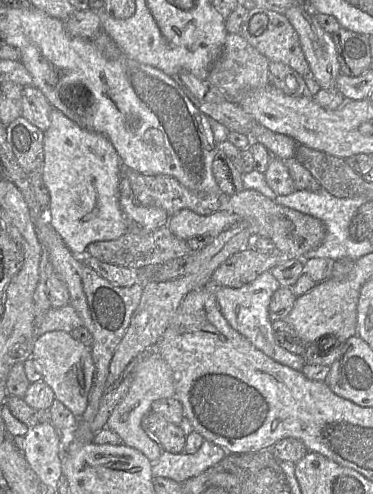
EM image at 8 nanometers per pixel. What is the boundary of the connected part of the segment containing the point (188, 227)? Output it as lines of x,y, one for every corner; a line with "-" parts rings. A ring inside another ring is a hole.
182,209
169,217
168,227
178,238
188,240
205,234
216,236
239,222
240,218
227,210
199,215
189,209

